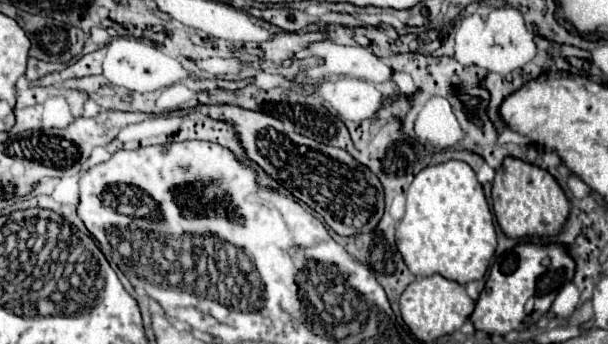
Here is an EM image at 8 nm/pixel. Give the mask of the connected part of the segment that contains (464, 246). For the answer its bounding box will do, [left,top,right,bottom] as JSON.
[396,159,496,285]

